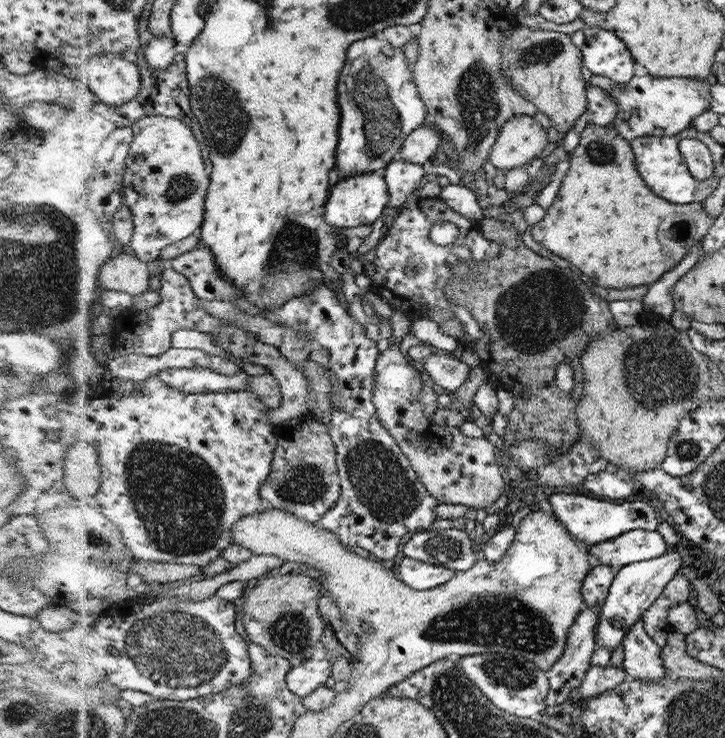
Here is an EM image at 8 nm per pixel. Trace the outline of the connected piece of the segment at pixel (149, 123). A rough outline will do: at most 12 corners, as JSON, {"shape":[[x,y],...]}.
{"shape":[[182,119],[133,124],[128,250],[200,233],[212,174]]}

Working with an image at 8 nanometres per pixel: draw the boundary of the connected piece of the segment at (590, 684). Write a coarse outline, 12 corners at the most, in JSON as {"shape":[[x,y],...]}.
{"shape":[[591,665],[574,704],[613,689],[627,678],[623,668]]}

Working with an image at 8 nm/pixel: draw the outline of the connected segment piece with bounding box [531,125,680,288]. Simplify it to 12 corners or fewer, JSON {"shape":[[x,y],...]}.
{"shape":[[588,126],[532,238],[594,284],[650,284],[680,258],[674,212],[632,142]]}

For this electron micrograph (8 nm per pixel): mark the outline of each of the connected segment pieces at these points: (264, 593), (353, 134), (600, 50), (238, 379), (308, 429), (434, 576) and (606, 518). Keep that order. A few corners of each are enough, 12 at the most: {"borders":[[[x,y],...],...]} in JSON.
{"borders":[[[273,573],[245,593],[252,642],[300,666],[326,632],[311,574]],[[350,46],[342,175],[384,170],[429,118],[405,51]],[[589,25],[570,35],[587,70],[625,85],[634,60],[613,31]],[[206,367],[169,368],[158,375],[189,394],[243,391],[250,377]],[[311,414],[276,426],[261,495],[308,523],[341,496],[337,446]],[[403,557],[398,578],[414,590],[444,585],[456,571]],[[553,493],[555,518],[592,546],[656,530],[644,501]]]}

